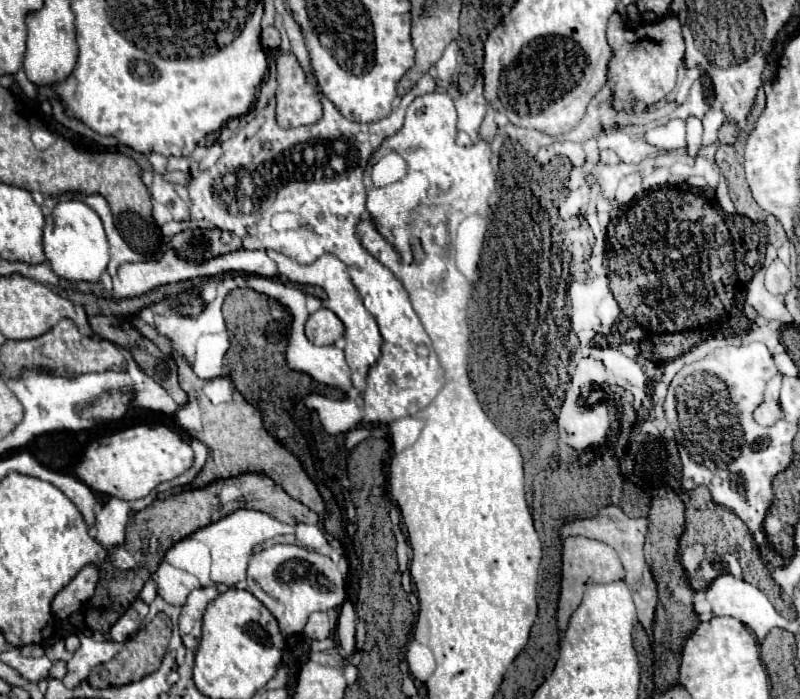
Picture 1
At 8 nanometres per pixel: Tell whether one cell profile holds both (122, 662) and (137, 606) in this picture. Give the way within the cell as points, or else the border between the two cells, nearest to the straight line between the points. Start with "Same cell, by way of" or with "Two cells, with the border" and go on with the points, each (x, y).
Two cells, with the border (124, 642), (128, 640), (128, 638), (134, 636), (134, 634), (137, 634), (145, 626), (145, 623), (148, 620)

